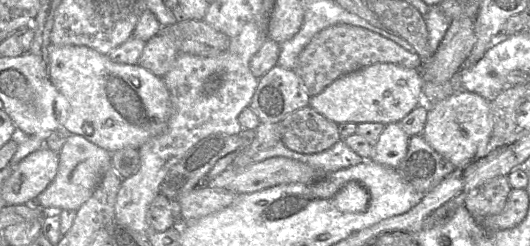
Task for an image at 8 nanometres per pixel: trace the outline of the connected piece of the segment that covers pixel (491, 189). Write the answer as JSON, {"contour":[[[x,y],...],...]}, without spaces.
{"contour":[[[496,176],[473,189],[464,206],[476,219],[500,213],[507,202],[511,186],[507,176]]]}

